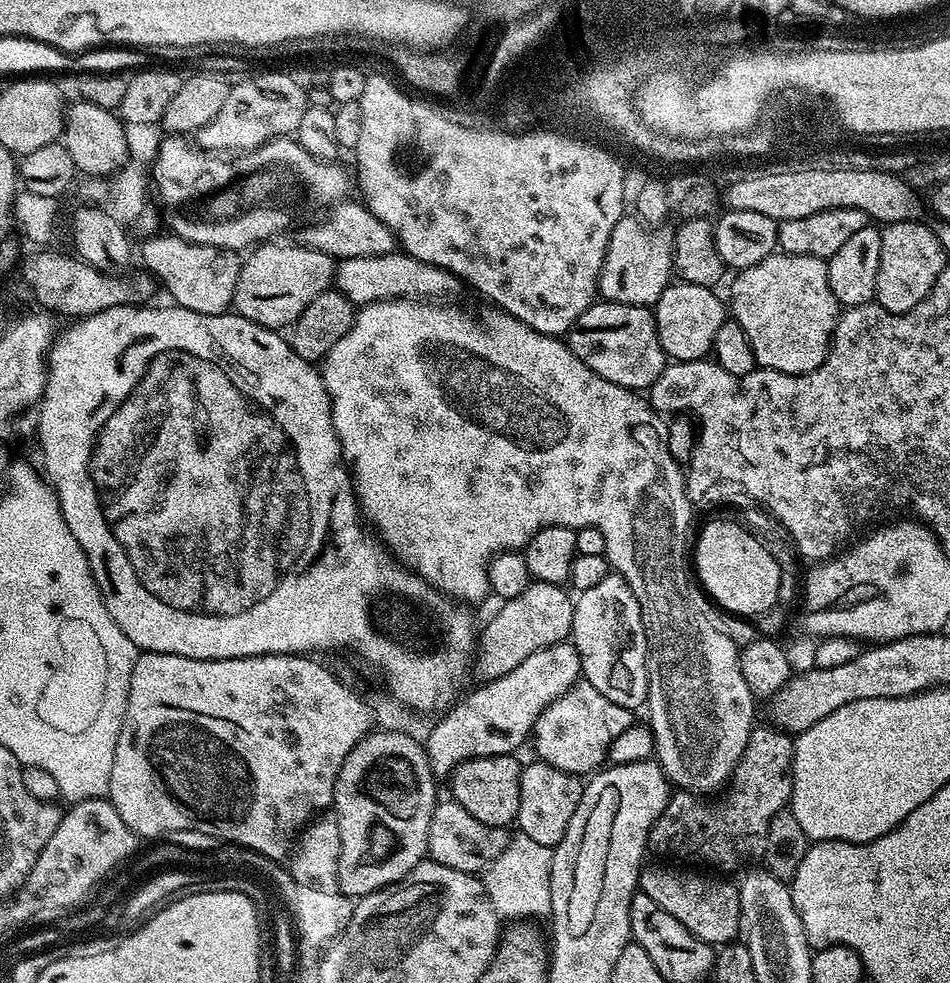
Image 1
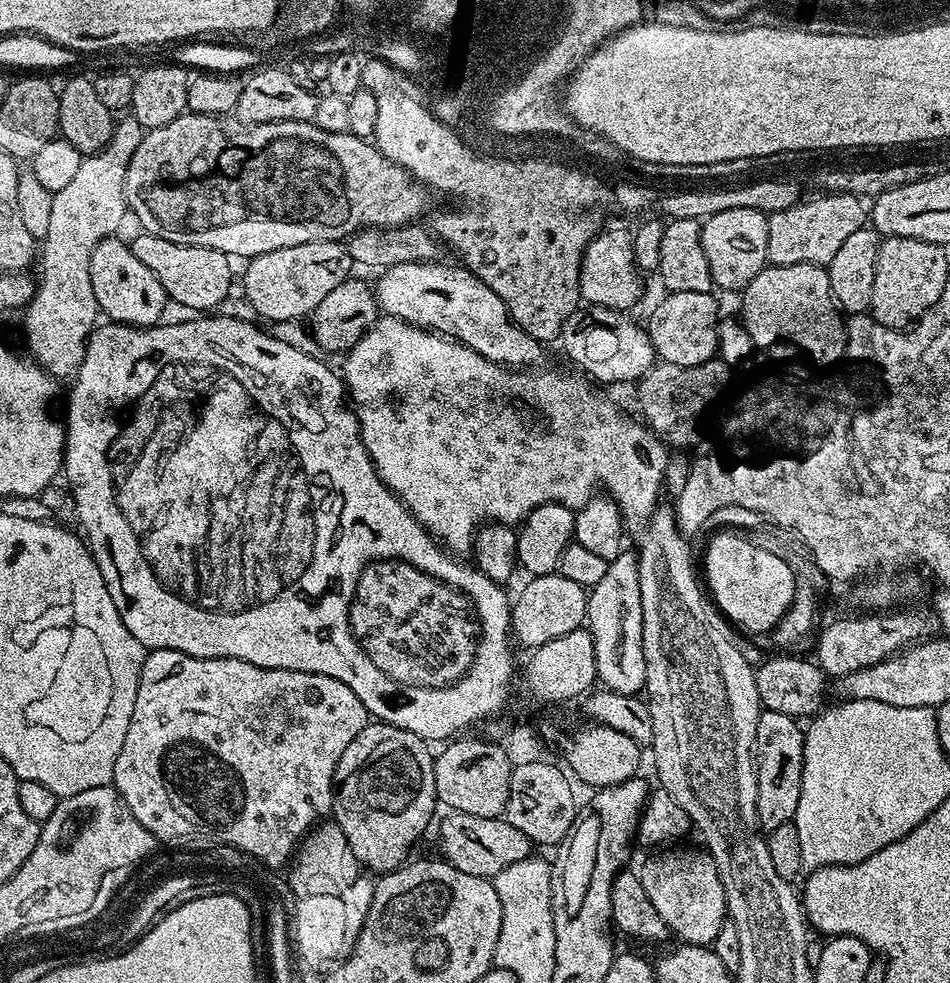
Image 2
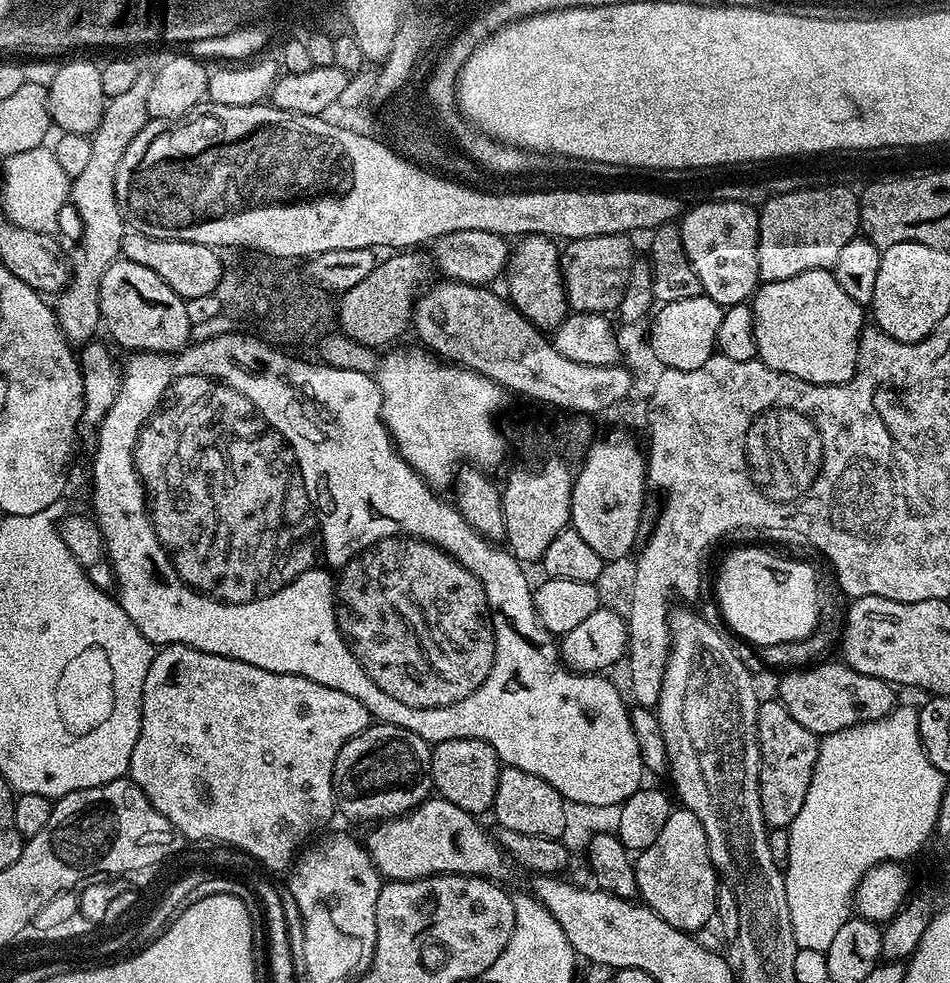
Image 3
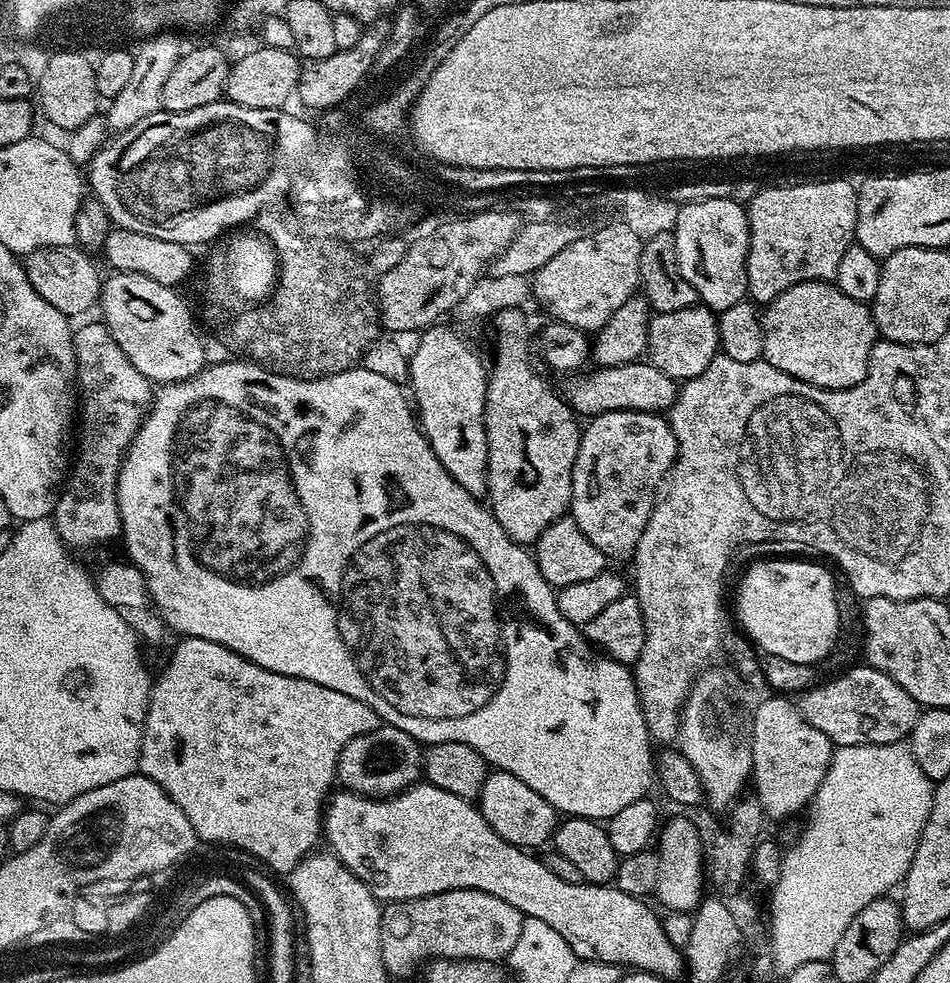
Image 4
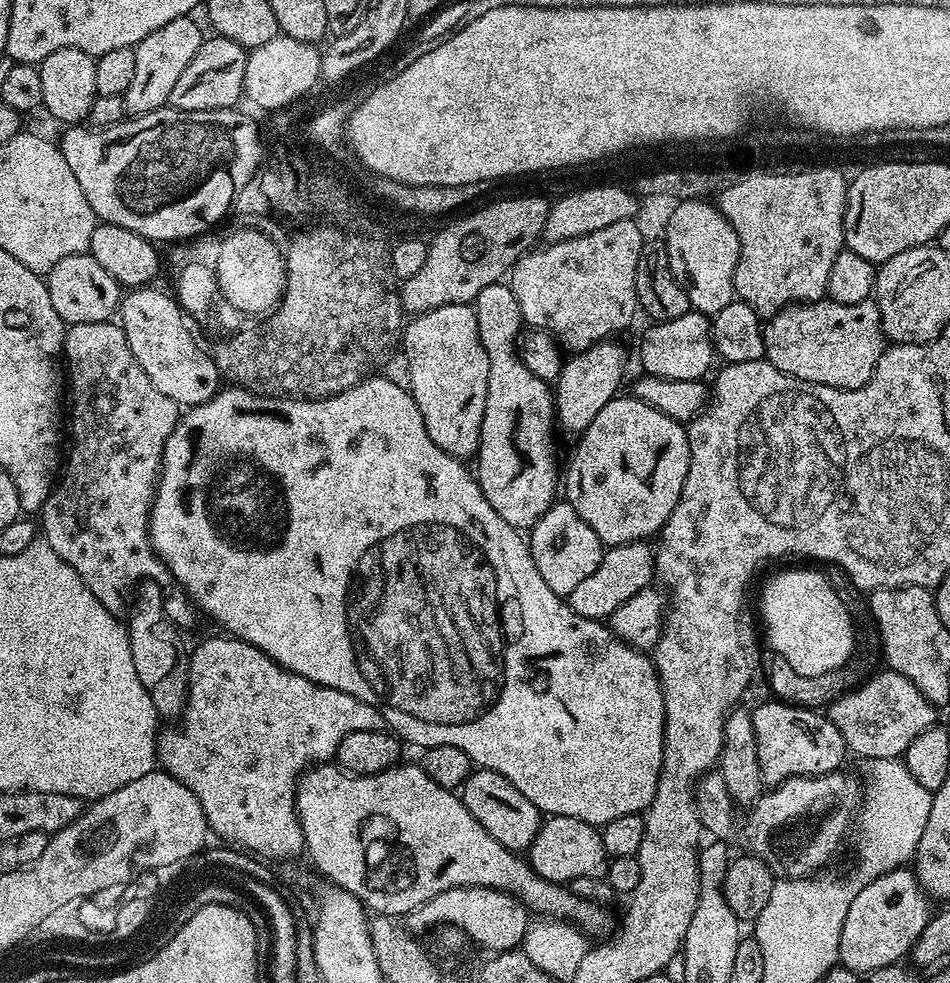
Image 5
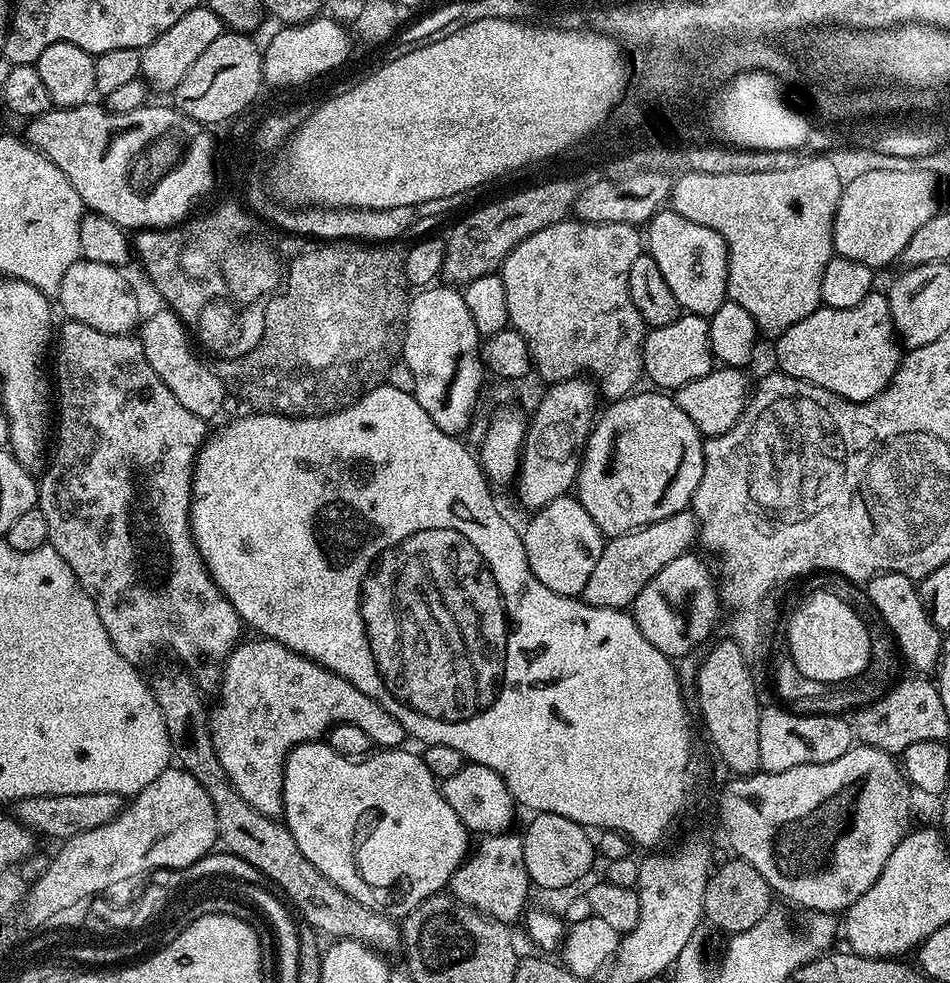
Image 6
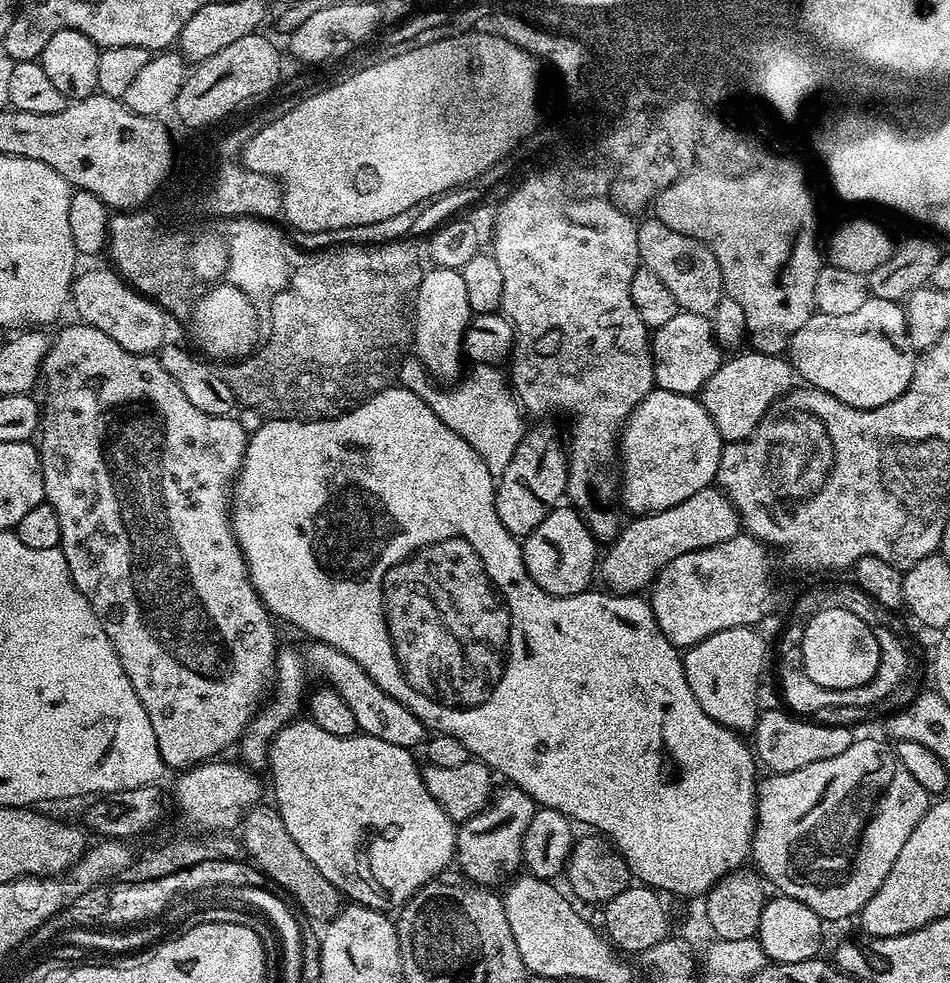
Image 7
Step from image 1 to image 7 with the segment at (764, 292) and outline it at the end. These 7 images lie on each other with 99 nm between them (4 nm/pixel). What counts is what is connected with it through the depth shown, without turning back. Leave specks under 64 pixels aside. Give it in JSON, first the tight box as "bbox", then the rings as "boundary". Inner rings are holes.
{"bbox":[786,295,918,410],"boundary":[[[869,295],[868,300],[862,302],[862,306],[858,306],[858,310],[854,310],[854,314],[822,314],[821,312],[816,312],[806,322],[806,326],[802,326],[802,330],[798,330],[792,335],[792,341],[788,343],[788,351],[786,353],[792,369],[795,370],[797,377],[799,377],[807,387],[822,390],[826,394],[838,398],[843,404],[848,404],[852,408],[858,408],[861,410],[886,406],[890,402],[894,402],[894,398],[901,396],[901,394],[908,389],[910,382],[914,378],[914,366],[916,365],[917,355],[918,349],[913,346],[908,337],[908,327],[906,326],[903,307],[901,307],[901,305],[895,300],[878,298],[873,295]]]}

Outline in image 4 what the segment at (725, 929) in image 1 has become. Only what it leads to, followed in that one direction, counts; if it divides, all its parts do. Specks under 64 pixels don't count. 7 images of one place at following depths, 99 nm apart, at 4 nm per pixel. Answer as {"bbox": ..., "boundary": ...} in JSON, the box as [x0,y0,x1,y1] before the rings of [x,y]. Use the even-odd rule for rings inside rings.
{"bbox":[615,814,706,912],"boundary":[[[680,814],[672,820],[672,828],[665,827],[659,837],[657,852],[645,850],[623,857],[616,866],[615,887],[626,894],[661,900],[676,912],[696,912],[706,896],[706,844],[700,841],[700,832],[691,820],[691,815]],[[665,831],[665,832],[664,832]],[[664,836],[664,837],[663,837]]]}

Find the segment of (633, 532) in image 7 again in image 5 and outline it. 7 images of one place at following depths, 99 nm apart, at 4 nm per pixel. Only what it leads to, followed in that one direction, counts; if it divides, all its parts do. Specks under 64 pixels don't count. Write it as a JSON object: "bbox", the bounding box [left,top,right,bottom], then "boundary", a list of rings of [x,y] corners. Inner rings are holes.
{"bbox":[566,540,656,621],"boundary":[[[635,540],[629,544],[614,544],[605,551],[602,562],[598,562],[598,570],[589,574],[570,595],[566,597],[574,614],[582,614],[582,618],[607,621],[609,616],[622,606],[622,602],[630,602],[638,590],[649,587],[654,580],[656,558],[651,543]]]}

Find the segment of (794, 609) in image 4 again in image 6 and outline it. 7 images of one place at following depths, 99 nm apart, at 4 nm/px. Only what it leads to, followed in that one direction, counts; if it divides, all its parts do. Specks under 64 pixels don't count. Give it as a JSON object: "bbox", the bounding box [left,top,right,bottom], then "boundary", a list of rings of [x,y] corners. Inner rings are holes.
{"bbox":[787,590,872,686],"boundary":[[[821,590],[806,597],[789,618],[787,655],[806,678],[822,686],[843,685],[862,675],[872,664],[868,627],[845,600]]]}

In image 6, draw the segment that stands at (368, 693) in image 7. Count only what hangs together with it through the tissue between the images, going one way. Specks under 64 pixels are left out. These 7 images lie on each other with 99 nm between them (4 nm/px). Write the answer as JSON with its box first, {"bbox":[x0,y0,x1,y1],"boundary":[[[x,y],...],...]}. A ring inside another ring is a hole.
{"bbox":[210,638,406,818],"boundary":[[[267,638],[245,639],[236,645],[236,649],[222,665],[218,693],[220,701],[210,712],[212,742],[218,762],[222,762],[224,775],[232,787],[254,810],[276,818],[284,811],[284,763],[286,758],[299,744],[310,744],[327,737],[335,724],[358,726],[372,739],[373,745],[380,748],[399,748],[405,743],[406,733],[402,722],[386,710],[374,698],[362,694],[346,678],[334,674],[328,668],[306,659],[302,654],[279,644],[277,640]]]}

